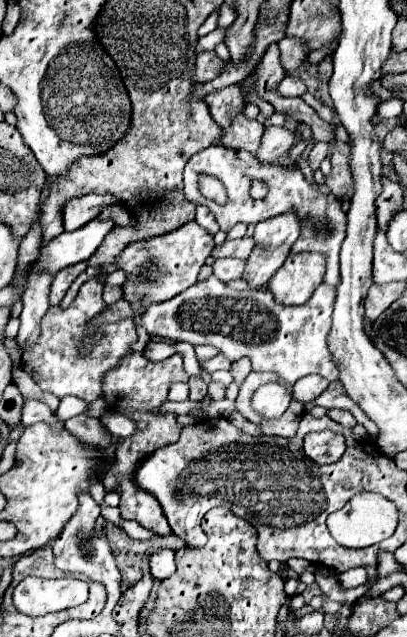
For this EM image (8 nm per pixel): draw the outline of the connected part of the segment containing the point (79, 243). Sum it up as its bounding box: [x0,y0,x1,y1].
[33,217,115,273]

